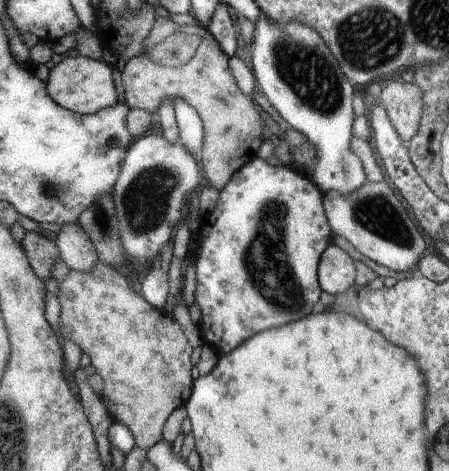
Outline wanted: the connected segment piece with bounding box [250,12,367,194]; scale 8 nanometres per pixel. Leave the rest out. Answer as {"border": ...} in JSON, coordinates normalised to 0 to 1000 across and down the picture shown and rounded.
{"border":[[[584,30],[570,40],[559,89],[561,144],[570,187],[604,217],[624,246],[702,310],[708,348],[686,355],[686,376],[715,403],[777,410],[804,397],[815,369],[802,335],[780,321],[786,291],[788,178],[757,149],[753,127],[726,89],[682,49],[608,49]]]}

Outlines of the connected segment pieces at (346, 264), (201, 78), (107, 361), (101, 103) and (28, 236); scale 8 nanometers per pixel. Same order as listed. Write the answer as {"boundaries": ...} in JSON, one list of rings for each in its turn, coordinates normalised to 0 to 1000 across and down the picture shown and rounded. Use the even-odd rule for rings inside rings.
{"boundaries":[[[[735,516],[722,529],[706,569],[715,616],[746,628],[775,616],[795,586],[788,554],[771,533]]],[[[463,64],[450,66],[448,91],[441,96],[432,119],[425,119],[425,125],[405,140],[372,142],[330,123],[332,119],[325,113],[296,119],[283,127],[269,149],[278,219],[290,231],[321,231],[334,236],[336,242],[352,231],[356,217],[374,206],[383,212],[410,210],[419,221],[425,221],[452,255],[457,280],[443,329],[452,359],[450,372],[457,380],[454,389],[490,408],[512,382],[512,376],[539,350],[557,344],[570,331],[570,323],[588,299],[584,272],[590,263],[579,238],[570,231],[568,217],[552,202],[539,197],[526,180],[526,170],[519,168],[517,149],[508,138],[512,121],[490,104],[477,74]]],[[[223,552],[196,577],[156,571],[147,594],[131,594],[125,628],[136,637],[129,713],[138,724],[160,722],[178,735],[183,749],[196,752],[212,790],[232,805],[234,820],[223,841],[238,873],[254,896],[276,898],[290,909],[301,949],[330,955],[363,930],[363,904],[379,879],[392,866],[412,862],[428,837],[434,796],[423,754],[430,739],[405,696],[385,671],[330,645],[301,597]]],[[[183,117],[147,121],[111,149],[102,187],[122,219],[163,240],[194,244],[223,236],[225,229],[254,225],[263,217],[249,172],[249,144],[234,123],[220,130]]],[[[80,490],[60,493],[45,505],[56,529],[65,558],[73,563],[76,577],[98,597],[116,588],[120,561],[136,548],[125,516]]]]}

